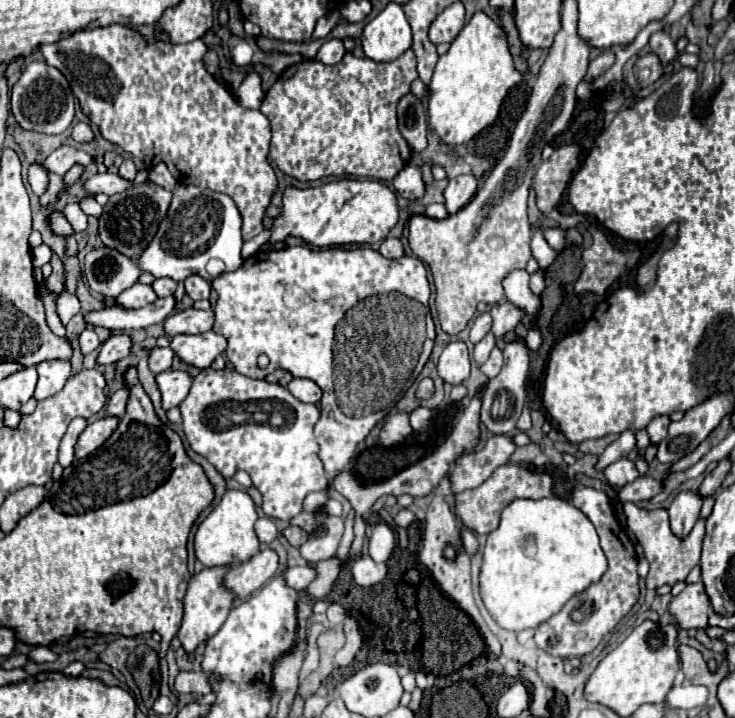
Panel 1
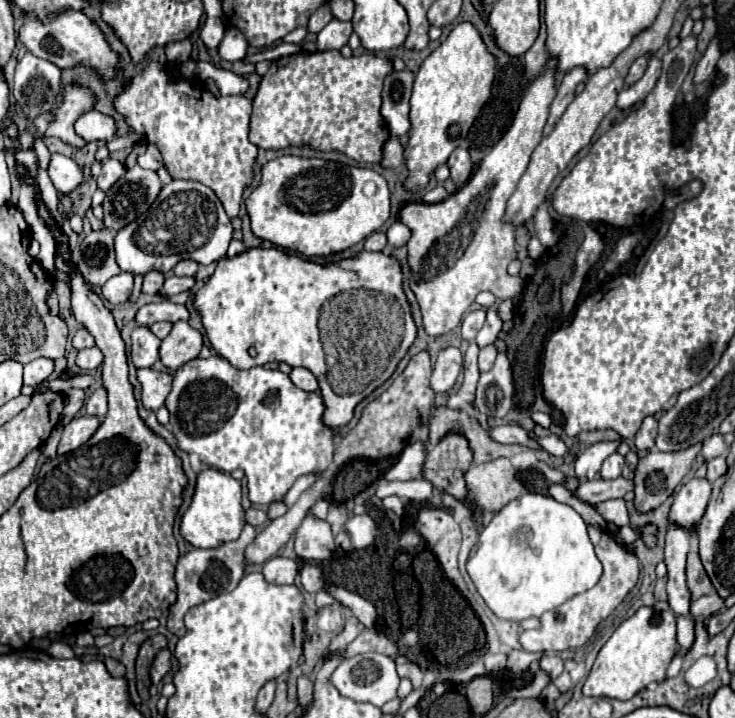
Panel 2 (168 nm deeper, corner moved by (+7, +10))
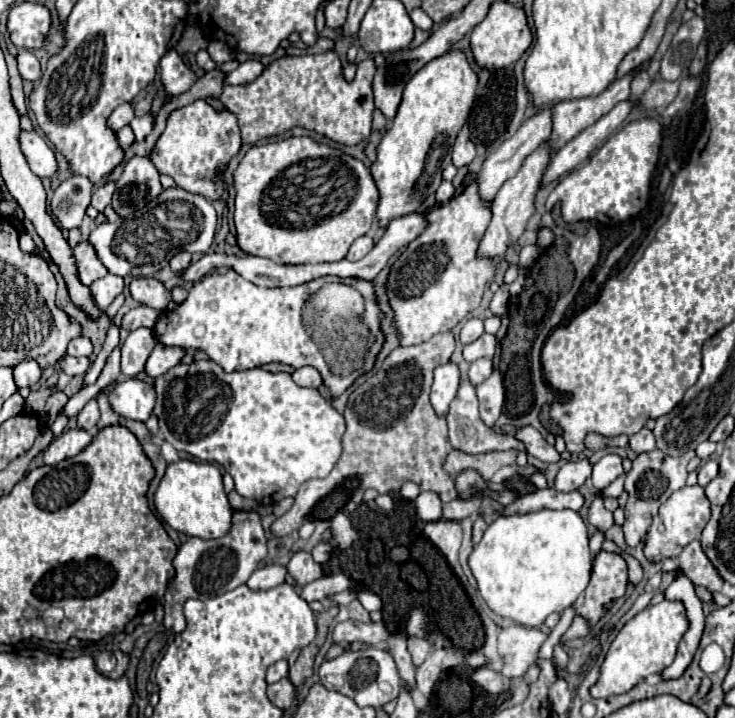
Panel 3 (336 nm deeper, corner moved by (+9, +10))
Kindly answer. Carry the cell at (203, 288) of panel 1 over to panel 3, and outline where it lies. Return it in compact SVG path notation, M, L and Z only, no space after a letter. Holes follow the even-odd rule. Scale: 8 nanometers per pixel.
M182 251L182 253L174 255L174 257L170 259L170 267L172 267L172 271L174 271L174 273L184 271L184 269L190 265L190 259L192 259L192 255L190 255L188 251Z

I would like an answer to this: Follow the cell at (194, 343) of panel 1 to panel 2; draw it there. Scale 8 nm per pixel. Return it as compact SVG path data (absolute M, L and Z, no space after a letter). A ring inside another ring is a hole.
M176 321L172 333L160 345L160 363L168 371L176 371L190 359L196 359L202 349L202 335L188 321Z

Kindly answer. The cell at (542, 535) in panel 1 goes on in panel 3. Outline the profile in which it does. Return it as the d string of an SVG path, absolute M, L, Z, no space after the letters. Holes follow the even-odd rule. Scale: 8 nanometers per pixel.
M542 509L524 515L500 515L494 523L488 525L482 541L474 545L468 557L468 565L478 581L482 599L496 615L508 617L524 627L540 627L550 613L562 613L568 609L590 581L592 555L588 549L588 529L580 513L572 509Z

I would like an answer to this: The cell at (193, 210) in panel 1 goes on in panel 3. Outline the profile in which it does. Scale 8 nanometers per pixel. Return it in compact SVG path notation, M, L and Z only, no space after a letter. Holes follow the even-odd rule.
M172 187L172 189L164 189L154 201L150 201L150 205L146 207L146 215L142 219L136 219L136 217L134 219L122 219L120 217L114 223L106 221L90 233L88 241L94 245L98 259L106 265L106 269L112 275L118 275L118 277L150 277L156 271L160 271L162 267L166 267L170 257L174 257L180 251L206 253L212 245L212 239L214 239L214 233L216 233L216 223L218 223L216 209L206 197L202 197L198 193L184 191L180 187Z

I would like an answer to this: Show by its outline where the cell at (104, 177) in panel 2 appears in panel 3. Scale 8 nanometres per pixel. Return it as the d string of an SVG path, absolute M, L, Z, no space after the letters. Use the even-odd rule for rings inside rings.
M106 181L106 183L98 185L96 191L92 193L92 205L94 205L98 211L104 211L104 207L110 205L110 199L112 199L114 189L116 189L116 183L114 183L114 181Z

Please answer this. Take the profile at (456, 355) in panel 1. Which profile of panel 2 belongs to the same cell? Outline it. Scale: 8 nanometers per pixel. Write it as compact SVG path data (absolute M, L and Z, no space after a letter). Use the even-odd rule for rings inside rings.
M456 347L444 349L434 363L430 389L434 393L448 393L454 387L460 371L462 371L462 353Z

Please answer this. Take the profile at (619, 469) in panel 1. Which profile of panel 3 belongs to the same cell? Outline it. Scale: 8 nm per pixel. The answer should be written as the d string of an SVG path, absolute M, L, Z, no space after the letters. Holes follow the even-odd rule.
M610 453L610 455L604 455L604 457L594 465L592 483L594 483L596 489L604 489L604 487L608 487L614 479L618 479L622 473L624 473L624 469L622 469L622 457L616 455L616 453Z

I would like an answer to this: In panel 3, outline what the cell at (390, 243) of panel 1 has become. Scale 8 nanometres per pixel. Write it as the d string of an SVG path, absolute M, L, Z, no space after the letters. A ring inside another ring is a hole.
M364 235L364 237L360 237L360 239L356 239L354 243L352 243L352 247L350 247L350 251L348 251L348 259L350 261L358 261L358 259L362 259L364 255L368 255L368 251L374 247L374 241L372 241L372 237L368 237L368 235Z

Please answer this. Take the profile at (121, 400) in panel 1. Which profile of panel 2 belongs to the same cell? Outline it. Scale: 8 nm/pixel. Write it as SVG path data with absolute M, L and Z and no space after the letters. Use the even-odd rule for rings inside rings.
M100 387L100 389L96 389L96 391L86 399L86 413L88 413L88 415L94 415L94 417L98 417L98 419L104 419L106 409L108 409L106 389Z

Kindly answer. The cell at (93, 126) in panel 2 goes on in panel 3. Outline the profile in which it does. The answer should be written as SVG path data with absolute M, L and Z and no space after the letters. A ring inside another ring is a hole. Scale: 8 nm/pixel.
M122 103L120 107L116 107L112 111L112 115L108 117L108 125L114 133L118 133L122 127L126 127L130 121L134 119L134 111L130 107L130 103Z

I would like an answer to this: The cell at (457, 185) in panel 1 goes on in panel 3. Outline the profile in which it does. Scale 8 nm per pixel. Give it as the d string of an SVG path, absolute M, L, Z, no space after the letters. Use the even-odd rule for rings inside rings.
M464 127L454 143L454 149L452 149L452 163L456 167L466 167L468 163L472 163L474 157L476 157L476 149L468 137L468 127Z

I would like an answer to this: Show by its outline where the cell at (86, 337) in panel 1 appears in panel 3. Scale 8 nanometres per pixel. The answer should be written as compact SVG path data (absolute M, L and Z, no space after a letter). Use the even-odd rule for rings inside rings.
M74 337L70 343L68 343L68 355L74 355L74 357L90 357L92 355L92 343L88 337Z

